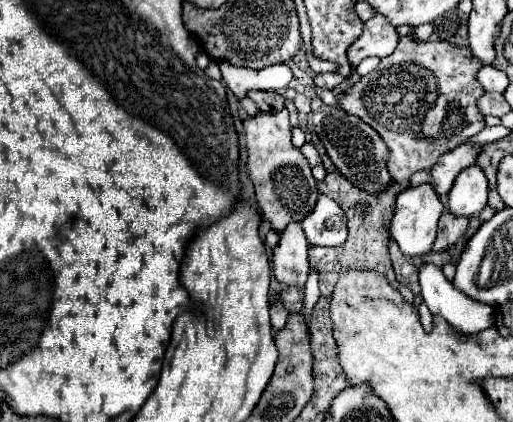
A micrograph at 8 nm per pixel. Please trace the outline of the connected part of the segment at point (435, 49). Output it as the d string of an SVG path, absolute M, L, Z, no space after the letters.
M405 35L399 37L397 49L389 57L381 59L373 73L361 77L345 91L339 105L345 109L345 113L357 115L363 123L381 135L389 149L387 171L391 179L395 179L405 189L409 187L409 177L415 171L431 169L443 153L467 143L469 137L477 135L485 127L483 115L477 109L477 99L483 95L483 87L477 81L481 67L481 63L471 59L471 51L467 51L467 47L455 47L447 41L415 41Z

